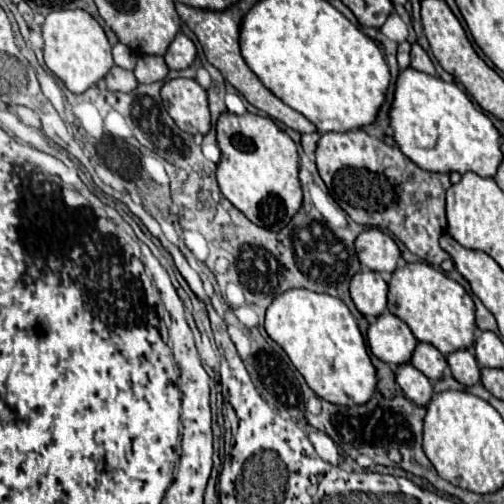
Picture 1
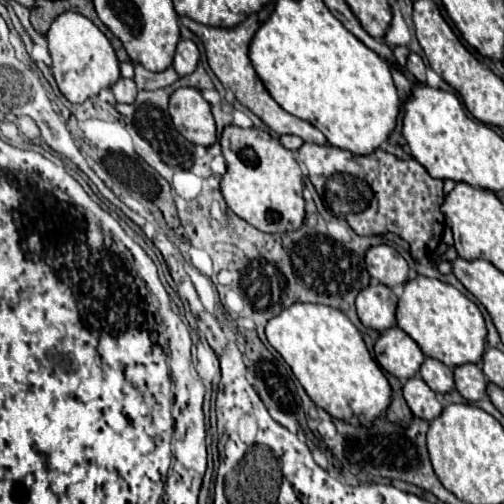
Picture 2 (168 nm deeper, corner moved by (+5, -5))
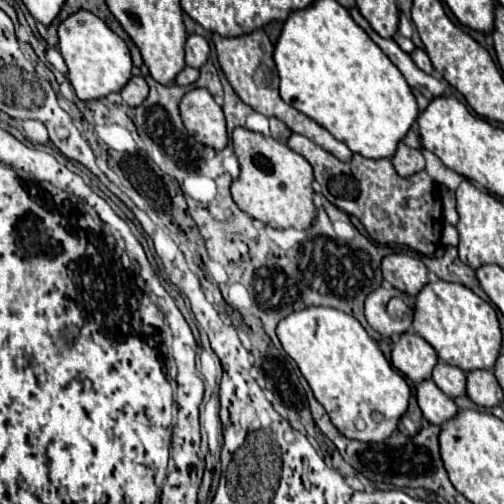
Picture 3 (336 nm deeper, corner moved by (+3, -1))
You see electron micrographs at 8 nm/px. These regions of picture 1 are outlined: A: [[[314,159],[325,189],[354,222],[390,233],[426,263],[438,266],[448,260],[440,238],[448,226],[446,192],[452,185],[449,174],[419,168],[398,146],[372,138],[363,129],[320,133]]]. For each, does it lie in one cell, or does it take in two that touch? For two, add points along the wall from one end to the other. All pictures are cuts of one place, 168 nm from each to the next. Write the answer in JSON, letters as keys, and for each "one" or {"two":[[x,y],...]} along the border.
{"A":"one"}

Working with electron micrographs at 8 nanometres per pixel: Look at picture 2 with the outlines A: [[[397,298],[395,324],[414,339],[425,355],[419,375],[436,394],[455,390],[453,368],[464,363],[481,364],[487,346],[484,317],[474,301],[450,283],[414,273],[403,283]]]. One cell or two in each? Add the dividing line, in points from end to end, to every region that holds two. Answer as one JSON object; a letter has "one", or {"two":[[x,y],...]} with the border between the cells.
{"A":{"two":[[425,356],[437,358],[452,368]]}}

